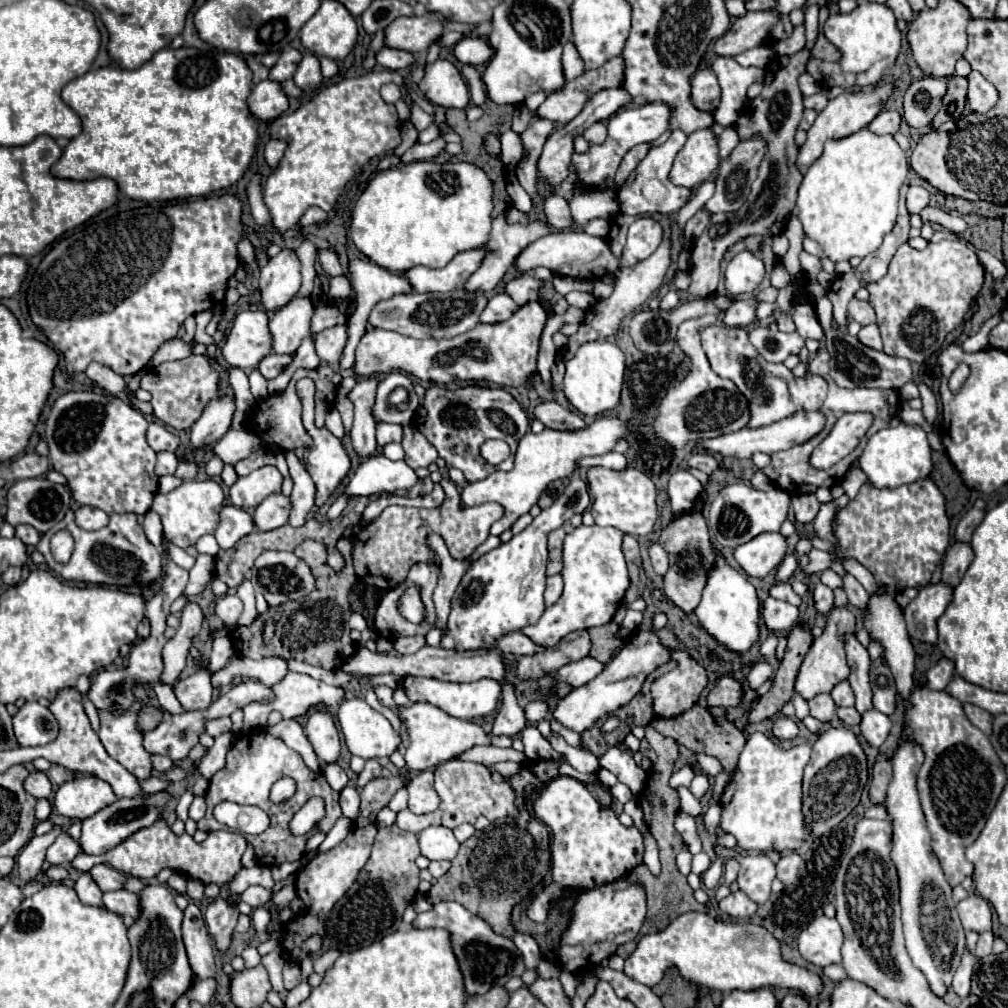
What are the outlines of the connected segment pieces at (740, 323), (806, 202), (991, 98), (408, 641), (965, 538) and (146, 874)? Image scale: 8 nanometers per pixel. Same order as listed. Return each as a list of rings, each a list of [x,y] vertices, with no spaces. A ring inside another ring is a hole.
[[[748,298],[748,300],[734,300],[734,304],[724,310],[724,318],[722,322],[730,328],[746,328],[750,322],[754,322],[754,308],[756,308],[756,300]]]
[[[862,128],[846,138],[830,140],[824,146],[824,154],[802,178],[796,216],[806,236],[818,242],[824,256],[832,262],[850,260],[854,256],[866,258],[878,250],[884,234],[894,228],[898,190],[906,174],[908,158],[890,134],[876,136],[868,128]]]
[[[970,72],[968,82],[970,82],[970,88],[968,88],[970,108],[974,112],[988,112],[998,100],[998,90],[980,72]]]
[[[416,636],[416,638],[400,638],[394,642],[394,650],[398,654],[414,654],[424,646],[424,638]]]
[[[978,498],[978,500],[974,502],[974,508],[972,508],[972,510],[960,520],[960,524],[956,526],[954,538],[956,538],[958,542],[970,542],[972,532],[974,532],[974,528],[980,524],[982,516],[984,516],[984,500]]]
[[[158,820],[154,826],[148,826],[144,830],[138,830],[136,834],[132,834],[130,838],[126,838],[122,844],[118,844],[114,850],[102,854],[102,856],[88,856],[86,852],[80,852],[70,866],[74,870],[86,872],[96,864],[110,864],[112,868],[116,868],[118,872],[130,874],[134,878],[140,880],[152,880],[156,878],[156,874],[164,868],[164,866],[172,866],[174,870],[180,870],[186,876],[198,878],[204,884],[212,882],[218,886],[224,886],[232,880],[232,876],[242,868],[240,858],[246,850],[246,838],[238,832],[230,832],[230,830],[214,830],[208,834],[208,838],[202,844],[196,844],[192,840],[192,836],[184,834],[184,836],[176,836],[166,824],[164,820]]]

